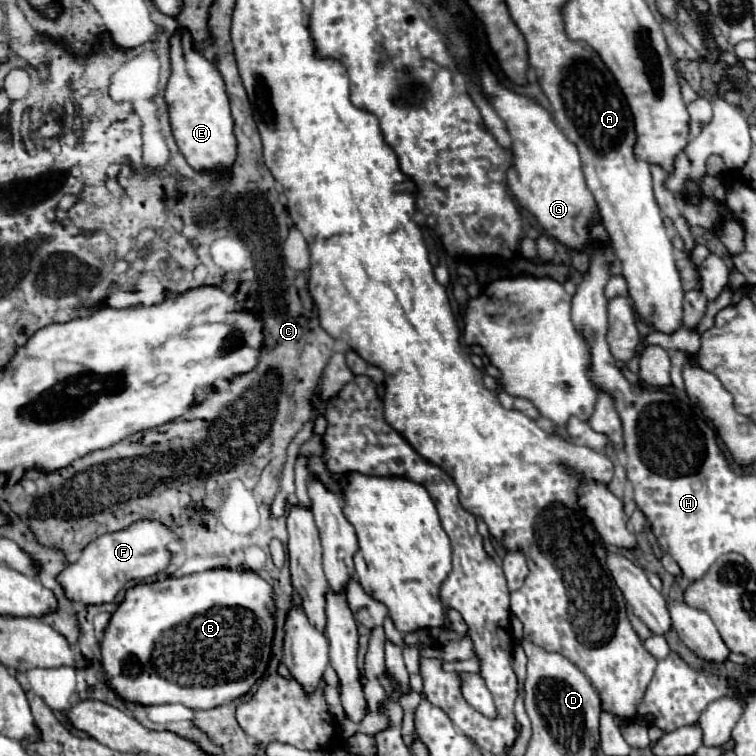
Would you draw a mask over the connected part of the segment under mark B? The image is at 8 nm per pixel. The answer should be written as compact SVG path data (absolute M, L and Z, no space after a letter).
M216 568L216 570L206 570L200 574L190 574L190 576L182 576L182 578L164 578L152 584L136 584L134 588L130 588L124 596L124 600L120 602L120 606L114 610L106 630L104 630L104 638L100 644L100 664L104 668L106 674L106 682L110 684L110 688L126 702L138 702L142 706L152 706L152 704L182 704L186 708L192 710L208 710L208 708L216 708L228 700L234 700L242 694L246 694L252 684L262 676L262 672L266 670L268 658L270 658L270 642L272 642L272 634L274 634L274 592L268 586L266 580L262 580L260 576L256 576L254 572L248 570L226 570L226 568Z

